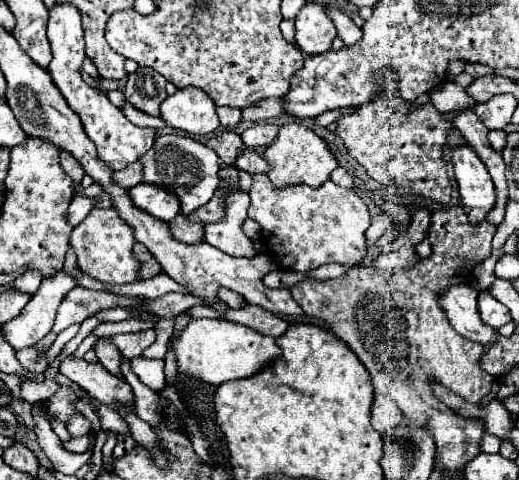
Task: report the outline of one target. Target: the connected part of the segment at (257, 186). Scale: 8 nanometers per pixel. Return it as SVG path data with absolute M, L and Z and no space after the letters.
M252 174L250 200L248 216L260 224L270 258L284 270L306 272L328 262L354 266L366 254L364 234L372 218L354 188L342 188L332 180L324 182L320 188L308 184L274 188L268 174Z

